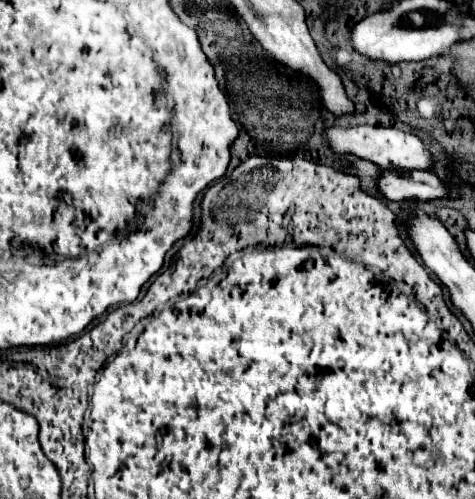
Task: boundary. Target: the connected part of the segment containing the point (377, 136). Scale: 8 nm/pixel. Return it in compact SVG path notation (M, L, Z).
M360 125L360 127L350 127L350 129L342 129L342 127L330 127L326 131L326 139L330 143L330 147L336 153L354 153L362 159L372 161L374 165L386 169L386 167L398 167L398 169L430 169L430 153L426 151L426 147L422 145L422 141L416 135L410 133L402 133L394 127L368 127L368 125Z

